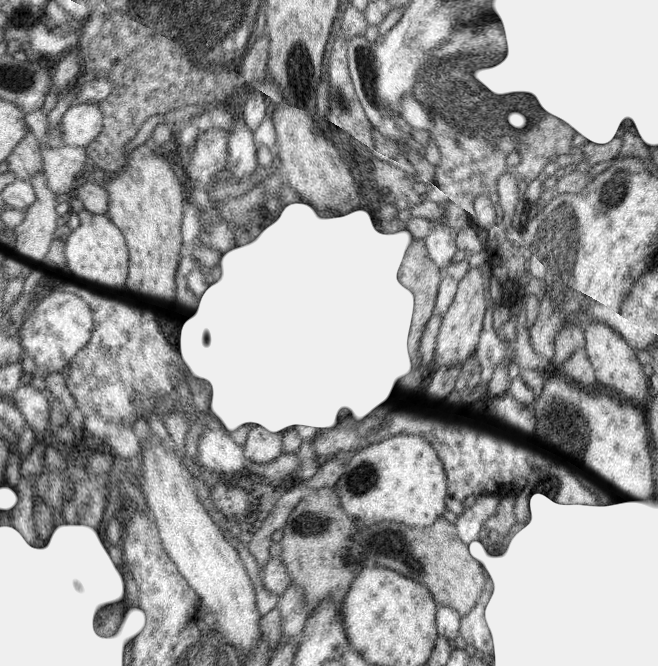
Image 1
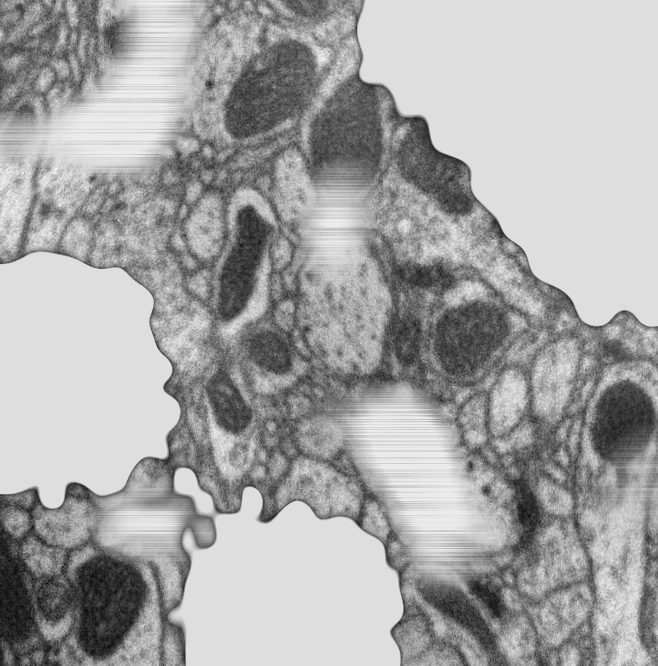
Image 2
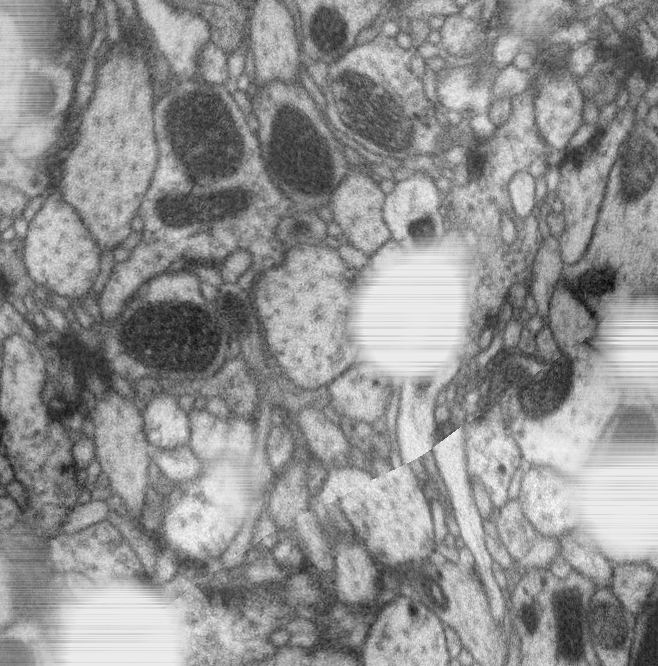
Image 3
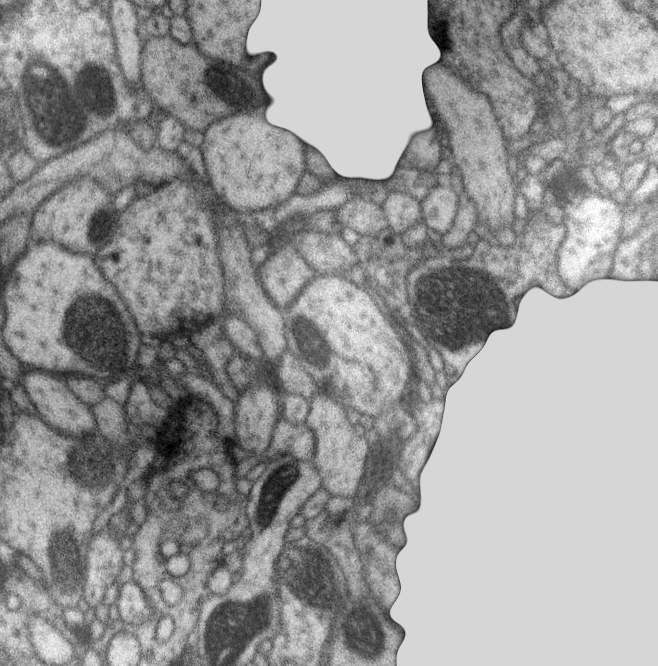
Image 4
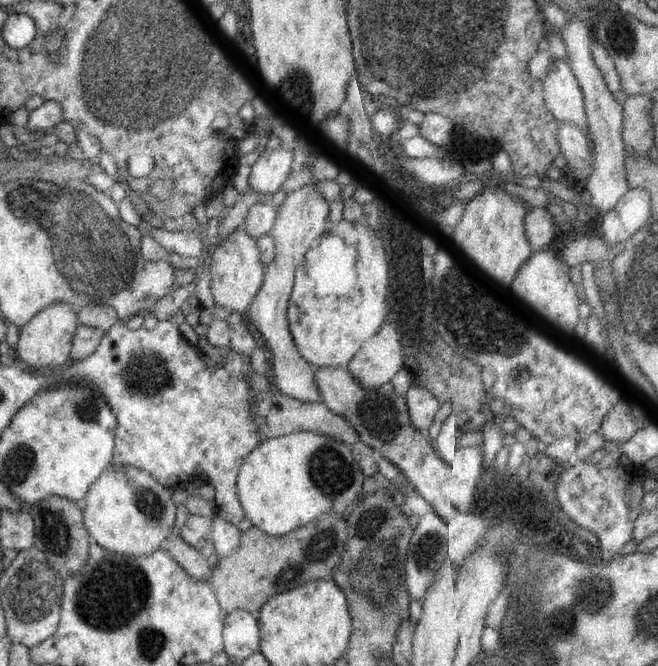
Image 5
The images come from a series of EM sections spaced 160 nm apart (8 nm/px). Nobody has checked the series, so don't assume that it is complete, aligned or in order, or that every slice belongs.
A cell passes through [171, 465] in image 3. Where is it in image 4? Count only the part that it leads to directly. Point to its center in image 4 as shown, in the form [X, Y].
[417, 182]

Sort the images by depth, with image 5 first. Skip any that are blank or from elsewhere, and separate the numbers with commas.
5, 1, 4, 3, 2

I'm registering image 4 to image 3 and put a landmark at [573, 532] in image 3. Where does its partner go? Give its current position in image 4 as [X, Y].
[36, 209]

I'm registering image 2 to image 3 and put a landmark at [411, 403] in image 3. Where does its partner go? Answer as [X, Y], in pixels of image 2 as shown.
[228, 372]

